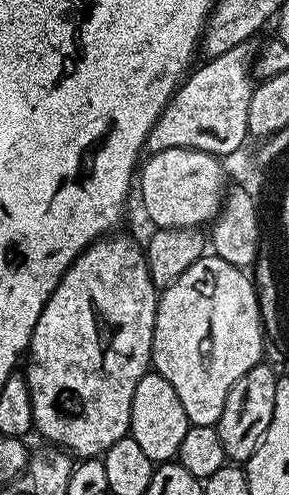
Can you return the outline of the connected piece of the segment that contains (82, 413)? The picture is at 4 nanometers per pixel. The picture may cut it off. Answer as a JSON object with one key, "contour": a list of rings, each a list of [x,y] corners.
{"contour":[[[109,234],[90,244],[84,252],[78,256],[72,266],[65,271],[57,289],[47,298],[47,306],[43,306],[43,314],[39,314],[39,322],[35,322],[35,330],[29,339],[27,349],[27,361],[29,365],[23,369],[23,375],[27,386],[30,388],[31,410],[33,411],[33,428],[42,436],[42,441],[56,446],[77,458],[101,458],[107,449],[115,442],[129,435],[129,423],[131,422],[131,400],[135,398],[135,386],[139,386],[139,378],[150,371],[153,359],[153,331],[155,330],[155,314],[159,289],[151,282],[151,274],[147,266],[144,247],[136,244],[129,236],[117,236]]]}

